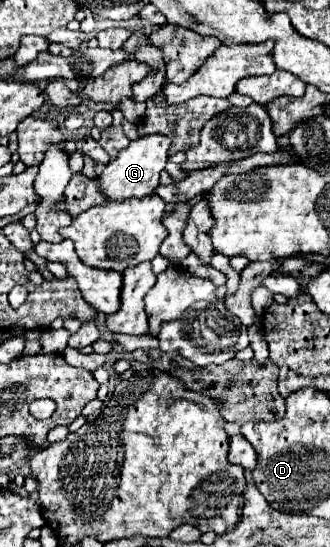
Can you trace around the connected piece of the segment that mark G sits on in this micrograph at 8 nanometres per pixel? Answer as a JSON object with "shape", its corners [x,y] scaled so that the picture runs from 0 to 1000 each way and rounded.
{"shape":[[[464,245],[445,252],[403,256],[379,274],[361,278],[361,285],[348,293],[336,293],[324,300],[312,318],[294,322],[306,355],[336,369],[379,369],[385,358],[415,358],[415,362],[458,358],[470,351],[470,344],[482,340],[476,322],[506,300],[512,267],[518,267],[518,252],[506,252],[494,245]]]}

